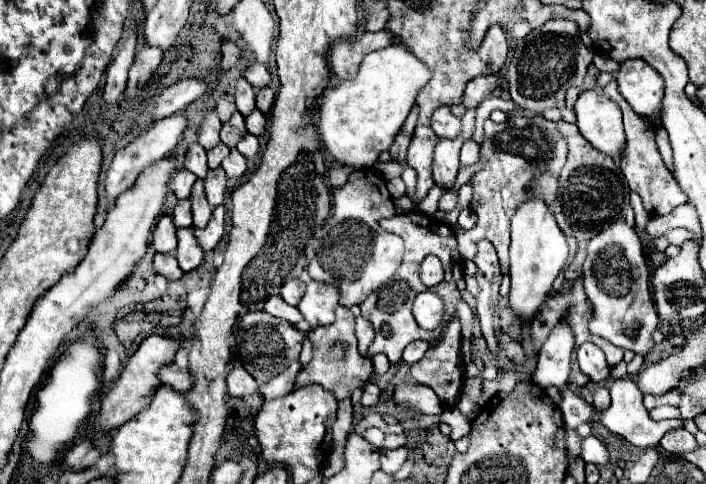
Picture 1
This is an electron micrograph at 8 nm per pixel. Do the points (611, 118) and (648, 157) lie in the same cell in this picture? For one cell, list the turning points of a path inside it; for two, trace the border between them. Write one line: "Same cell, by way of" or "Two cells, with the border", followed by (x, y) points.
Two cells, with the border (602, 91), (607, 98), (615, 102), (622, 112), (626, 144), (619, 162)

